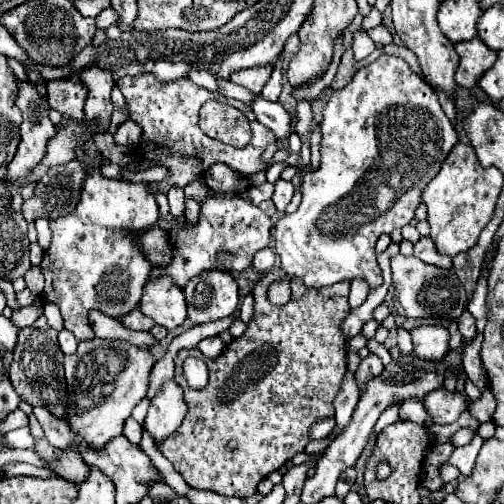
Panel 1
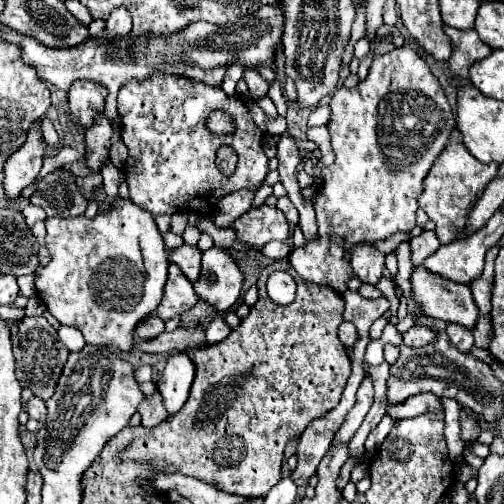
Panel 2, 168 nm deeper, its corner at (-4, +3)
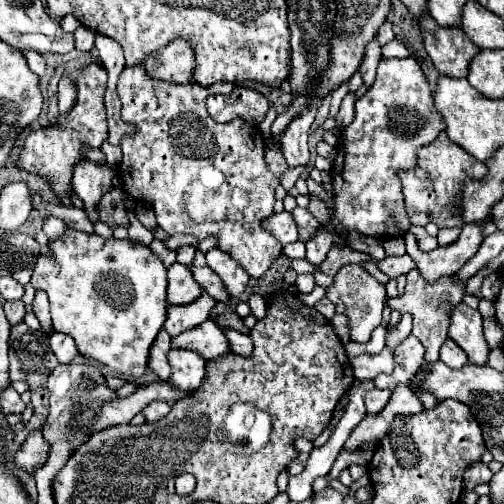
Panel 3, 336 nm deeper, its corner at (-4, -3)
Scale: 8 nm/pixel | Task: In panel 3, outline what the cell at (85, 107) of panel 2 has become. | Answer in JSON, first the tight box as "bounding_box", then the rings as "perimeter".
{"bounding_box":[18,63,108,205],"perimeter":[[[92,63],[88,65],[82,75],[78,77],[78,99],[72,107],[70,115],[66,117],[64,125],[52,124],[48,128],[42,128],[31,132],[24,143],[24,149],[20,153],[18,165],[36,171],[38,175],[44,175],[52,181],[54,193],[60,197],[64,205],[70,205],[70,181],[72,181],[72,169],[76,161],[82,159],[80,147],[82,143],[88,143],[92,147],[100,147],[102,141],[108,137],[108,125],[106,125],[106,109],[104,109],[104,91],[106,91],[106,71],[104,67]]]}

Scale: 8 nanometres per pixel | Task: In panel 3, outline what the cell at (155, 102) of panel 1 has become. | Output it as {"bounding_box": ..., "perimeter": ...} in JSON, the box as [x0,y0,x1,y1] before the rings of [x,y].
{"bounding_box":[118,65,282,277],"perimeter":[[[142,65],[124,67],[118,79],[118,97],[122,101],[122,119],[134,123],[138,131],[132,137],[122,139],[122,163],[120,183],[128,197],[138,203],[146,203],[154,209],[158,227],[166,233],[190,233],[198,239],[216,235],[220,249],[230,253],[250,277],[262,277],[272,261],[282,253],[282,245],[260,227],[262,219],[272,215],[274,189],[278,177],[272,175],[264,163],[264,137],[258,125],[244,119],[232,123],[216,123],[206,111],[206,97],[210,93],[228,95],[234,89],[232,83],[216,83],[212,87],[200,87],[198,83],[168,83],[152,79]]]}

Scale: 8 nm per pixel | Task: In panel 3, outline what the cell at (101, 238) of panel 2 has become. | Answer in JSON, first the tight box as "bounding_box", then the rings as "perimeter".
{"bounding_box":[30,227,166,375],"perimeter":[[[68,227],[60,237],[48,241],[48,253],[38,257],[30,283],[48,293],[54,329],[74,337],[84,357],[92,357],[122,375],[144,375],[148,349],[166,321],[166,267],[148,245],[132,239],[104,239]]]}

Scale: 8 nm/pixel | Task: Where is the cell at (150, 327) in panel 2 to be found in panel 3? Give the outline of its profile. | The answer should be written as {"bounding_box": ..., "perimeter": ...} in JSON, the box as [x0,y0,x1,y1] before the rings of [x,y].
{"bounding_box":[148,329,172,381],"perimeter":[[[162,329],[162,331],[158,333],[158,337],[154,339],[152,347],[150,347],[148,367],[150,367],[162,381],[168,381],[168,375],[170,375],[170,367],[168,367],[170,339],[172,339],[172,337],[166,333],[166,329]]]}

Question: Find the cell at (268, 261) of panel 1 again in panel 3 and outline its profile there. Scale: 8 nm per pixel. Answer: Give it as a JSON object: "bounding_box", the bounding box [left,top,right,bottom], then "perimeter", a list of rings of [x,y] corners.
{"bounding_box":[282,241,306,259],"perimeter":[[[294,241],[292,245],[284,245],[282,247],[282,253],[286,257],[290,257],[290,259],[302,259],[304,257],[304,251],[306,251],[306,247],[304,247],[302,241]]]}

